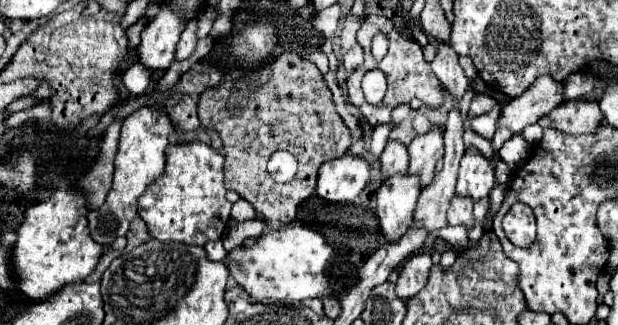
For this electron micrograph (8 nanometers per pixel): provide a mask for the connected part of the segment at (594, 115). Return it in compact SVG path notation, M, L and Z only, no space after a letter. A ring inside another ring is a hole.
M568 100L554 108L548 116L538 120L542 128L556 128L564 134L594 134L594 130L602 124L602 112L596 102L580 102Z

